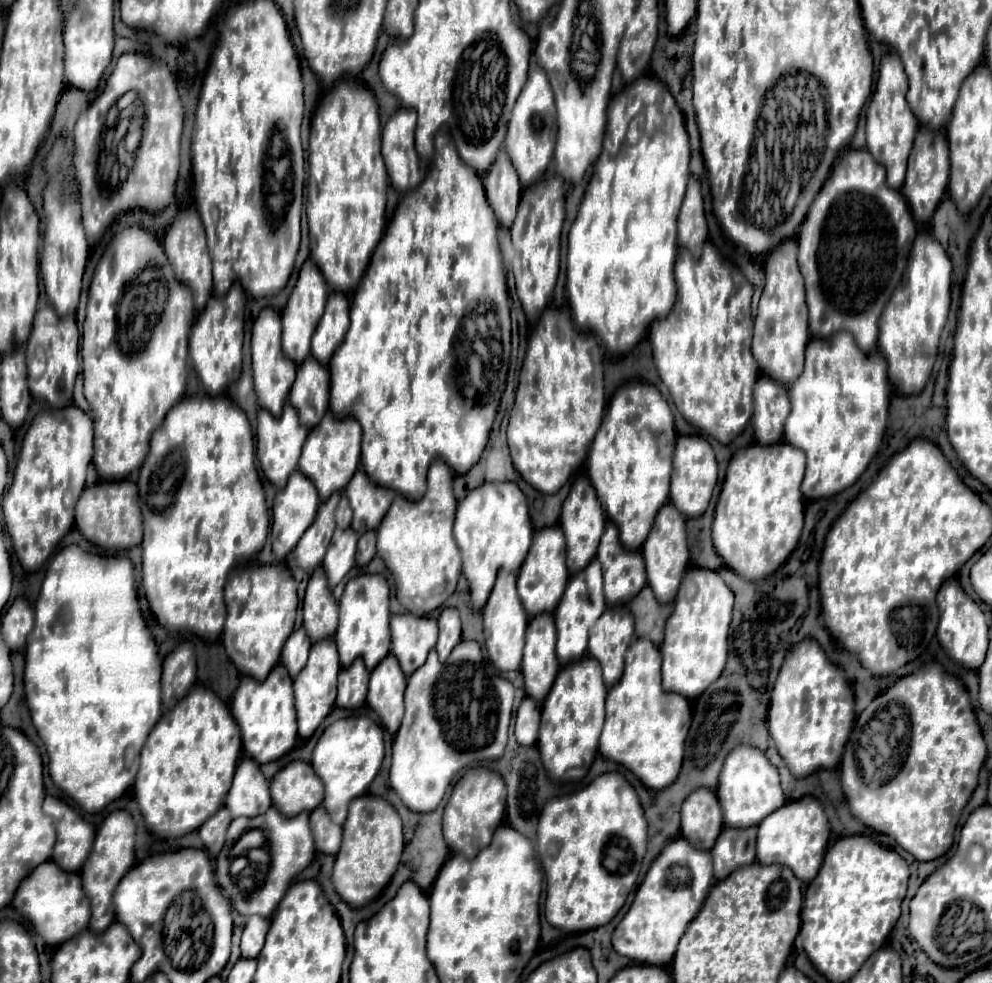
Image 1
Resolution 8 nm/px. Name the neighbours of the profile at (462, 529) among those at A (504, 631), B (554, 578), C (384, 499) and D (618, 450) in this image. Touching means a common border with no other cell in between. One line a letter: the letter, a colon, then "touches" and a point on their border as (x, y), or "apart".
A: touches (493, 585)
B: touches (526, 554)
C: apart
D: apart

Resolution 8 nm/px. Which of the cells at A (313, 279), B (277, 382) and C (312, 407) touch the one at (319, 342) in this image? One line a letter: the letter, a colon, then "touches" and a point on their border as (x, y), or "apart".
A: touches (317, 323)
B: apart
C: touches (319, 362)

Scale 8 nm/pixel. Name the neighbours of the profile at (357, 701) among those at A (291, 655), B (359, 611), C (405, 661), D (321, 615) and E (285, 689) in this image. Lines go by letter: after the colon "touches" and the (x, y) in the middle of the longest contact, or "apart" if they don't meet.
A: apart
B: touches (354, 660)
C: apart
D: apart
E: apart

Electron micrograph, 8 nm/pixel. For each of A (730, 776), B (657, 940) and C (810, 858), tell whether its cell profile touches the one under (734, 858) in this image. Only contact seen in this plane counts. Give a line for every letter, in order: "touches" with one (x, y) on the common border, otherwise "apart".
A: touches (740, 828)
B: touches (712, 865)
C: touches (755, 843)

